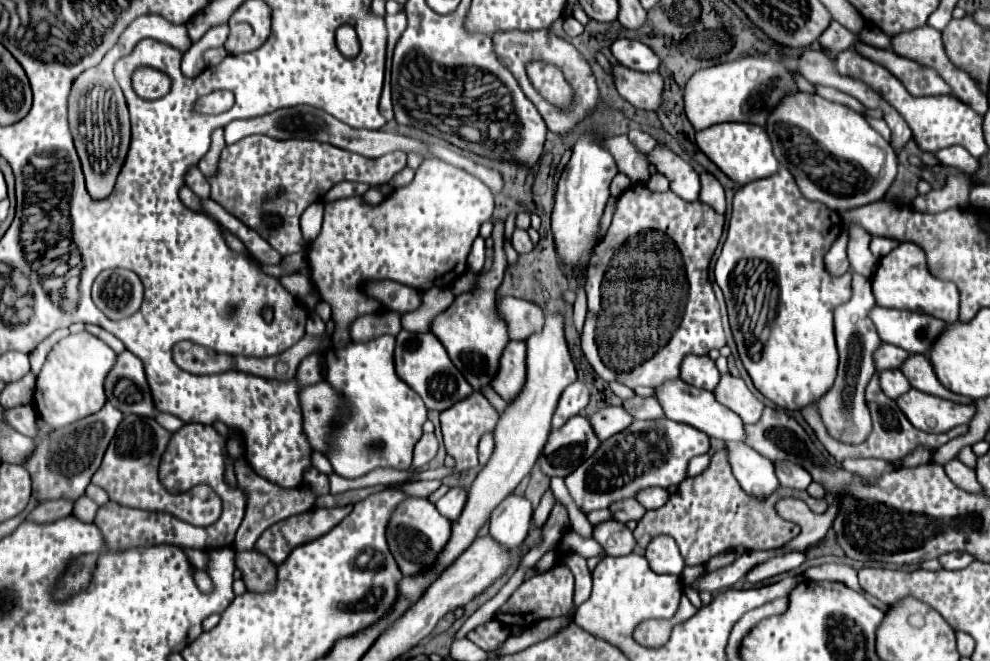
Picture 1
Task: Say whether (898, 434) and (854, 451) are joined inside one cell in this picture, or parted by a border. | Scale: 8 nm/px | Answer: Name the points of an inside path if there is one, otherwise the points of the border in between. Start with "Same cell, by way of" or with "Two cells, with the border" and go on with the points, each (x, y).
Same cell, by way of (886, 448)

